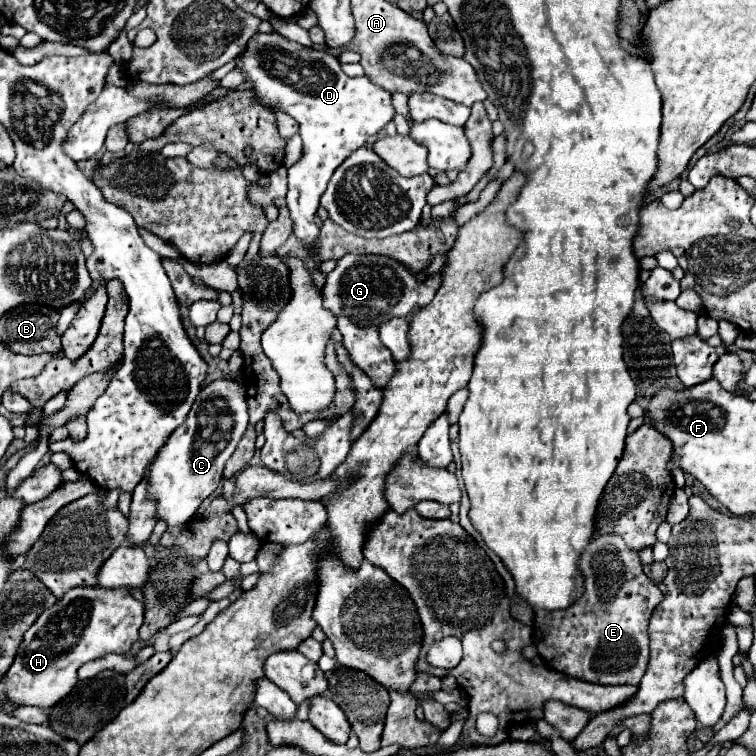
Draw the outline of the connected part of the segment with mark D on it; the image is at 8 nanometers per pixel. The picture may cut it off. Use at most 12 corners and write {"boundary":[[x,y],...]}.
{"boundary":[[256,32],[238,66],[296,118],[294,234],[314,256],[334,170],[394,120],[392,94],[338,58]]}

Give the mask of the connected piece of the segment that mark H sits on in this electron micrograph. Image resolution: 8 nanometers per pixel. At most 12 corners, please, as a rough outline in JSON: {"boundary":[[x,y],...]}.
{"boundary":[[82,592],[44,610],[6,672],[12,706],[52,708],[78,668],[126,654],[144,622],[132,594]]}

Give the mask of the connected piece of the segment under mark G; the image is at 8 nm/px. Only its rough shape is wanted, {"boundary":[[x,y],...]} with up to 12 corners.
{"boundary":[[348,254],[326,276],[324,308],[350,360],[384,388],[394,370],[378,326],[428,306],[400,262]]}

